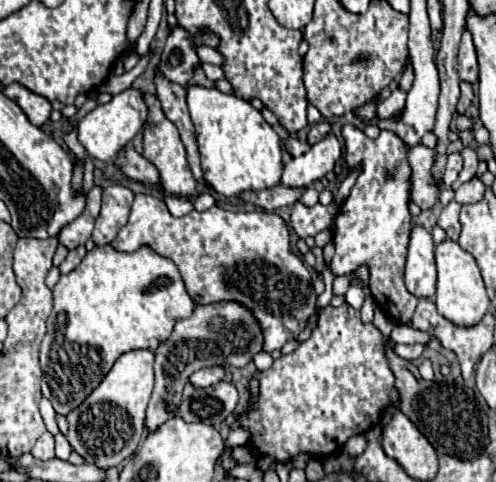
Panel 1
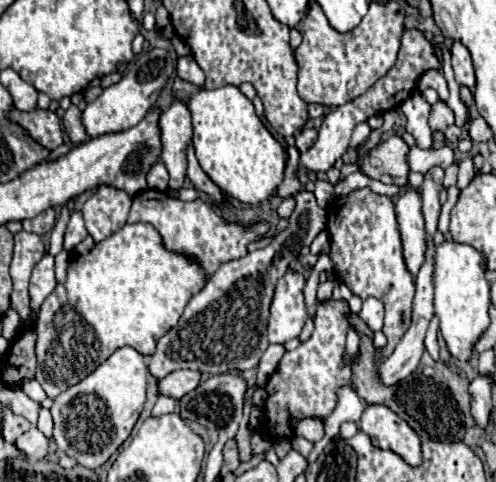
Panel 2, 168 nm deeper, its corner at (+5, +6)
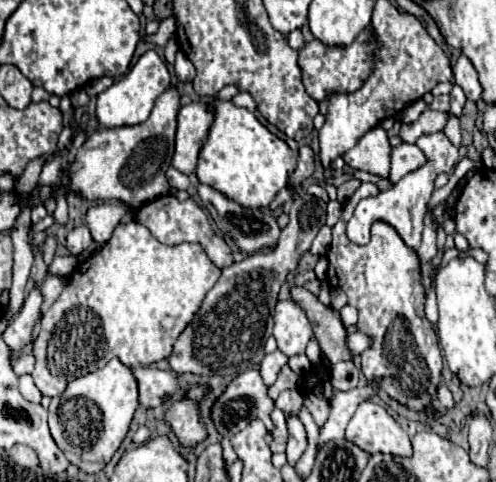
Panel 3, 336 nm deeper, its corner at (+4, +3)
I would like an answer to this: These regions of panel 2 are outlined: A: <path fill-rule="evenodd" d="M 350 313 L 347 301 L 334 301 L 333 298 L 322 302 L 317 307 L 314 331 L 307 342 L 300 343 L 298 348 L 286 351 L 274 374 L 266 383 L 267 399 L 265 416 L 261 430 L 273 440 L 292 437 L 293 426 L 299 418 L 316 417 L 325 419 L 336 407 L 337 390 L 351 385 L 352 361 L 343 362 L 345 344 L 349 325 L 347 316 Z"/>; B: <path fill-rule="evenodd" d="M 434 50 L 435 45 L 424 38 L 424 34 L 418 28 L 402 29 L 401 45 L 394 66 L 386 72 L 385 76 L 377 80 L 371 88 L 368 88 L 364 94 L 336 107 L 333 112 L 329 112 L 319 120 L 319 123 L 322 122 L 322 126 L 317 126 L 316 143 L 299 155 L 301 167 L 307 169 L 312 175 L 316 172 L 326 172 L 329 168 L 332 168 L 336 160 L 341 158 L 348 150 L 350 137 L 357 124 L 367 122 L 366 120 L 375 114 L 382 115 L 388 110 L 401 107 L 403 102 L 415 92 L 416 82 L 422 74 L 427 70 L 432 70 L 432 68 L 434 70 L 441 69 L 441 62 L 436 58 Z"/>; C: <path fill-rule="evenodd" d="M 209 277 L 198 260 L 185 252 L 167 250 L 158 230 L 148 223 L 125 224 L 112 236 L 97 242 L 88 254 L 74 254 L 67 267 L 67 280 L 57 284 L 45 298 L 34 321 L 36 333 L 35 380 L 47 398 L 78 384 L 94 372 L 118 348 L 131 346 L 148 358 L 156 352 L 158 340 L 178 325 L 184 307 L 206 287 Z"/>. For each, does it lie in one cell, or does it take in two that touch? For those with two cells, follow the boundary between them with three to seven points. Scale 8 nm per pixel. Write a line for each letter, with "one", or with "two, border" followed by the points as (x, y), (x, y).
A: one
B: one
C: one

